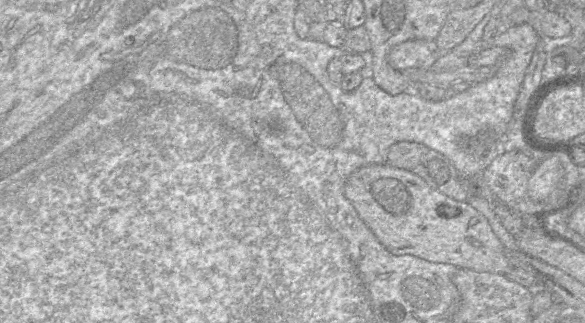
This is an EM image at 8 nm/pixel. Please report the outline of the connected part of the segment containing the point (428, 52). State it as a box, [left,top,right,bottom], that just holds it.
[387,39,442,70]

